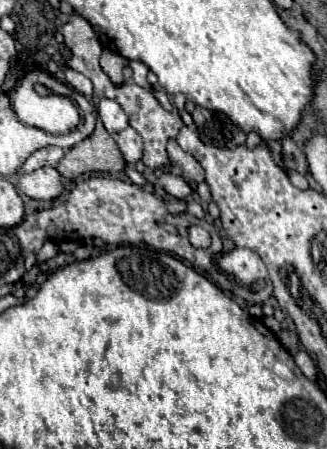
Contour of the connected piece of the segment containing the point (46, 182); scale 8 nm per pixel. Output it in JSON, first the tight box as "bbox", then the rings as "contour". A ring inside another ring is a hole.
{"bbox":[18,168,62,200],"contour":[[[38,168],[30,174],[22,174],[18,188],[34,200],[54,200],[62,192],[62,182],[56,168]]]}

